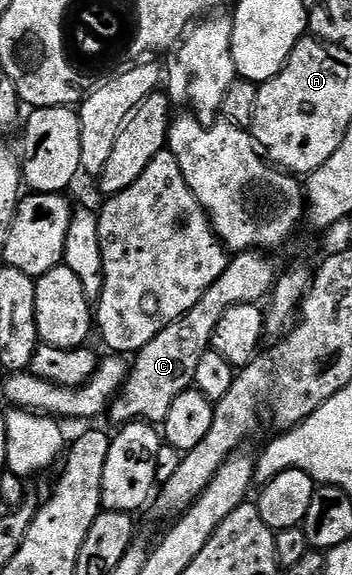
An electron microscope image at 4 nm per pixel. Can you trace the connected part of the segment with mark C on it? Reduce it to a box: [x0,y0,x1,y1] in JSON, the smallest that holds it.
[107,251,279,426]

